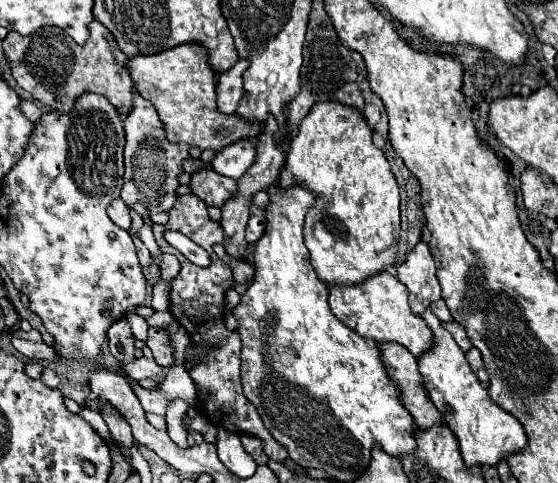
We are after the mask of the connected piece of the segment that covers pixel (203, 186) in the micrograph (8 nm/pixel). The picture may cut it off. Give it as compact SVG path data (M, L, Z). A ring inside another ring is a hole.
M203 169L193 173L189 187L207 205L217 205L217 207L221 207L225 199L233 197L233 191L235 191L233 181L219 175L213 169Z

